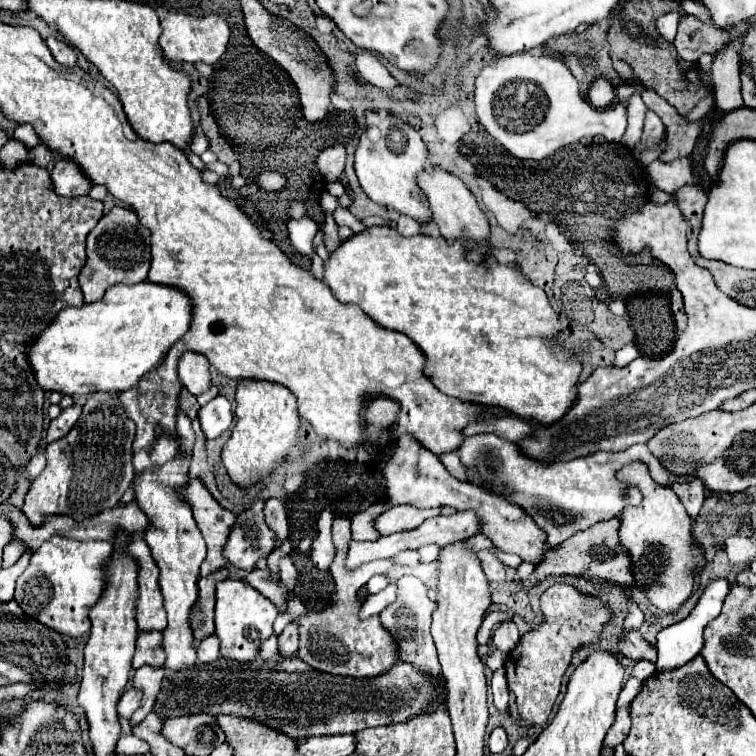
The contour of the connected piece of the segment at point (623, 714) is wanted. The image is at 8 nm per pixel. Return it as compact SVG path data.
M618 708L616 710L616 722L610 726L604 744L610 748L616 748L626 740L626 734L630 732L630 708Z

